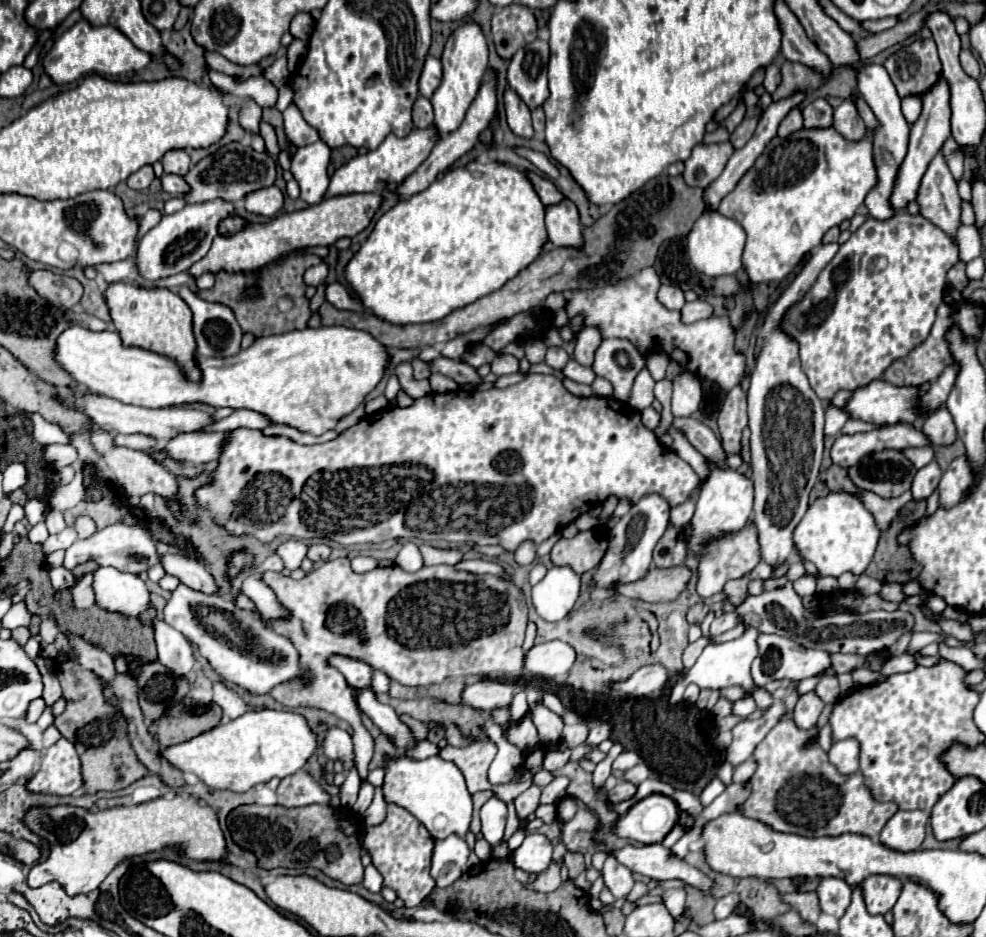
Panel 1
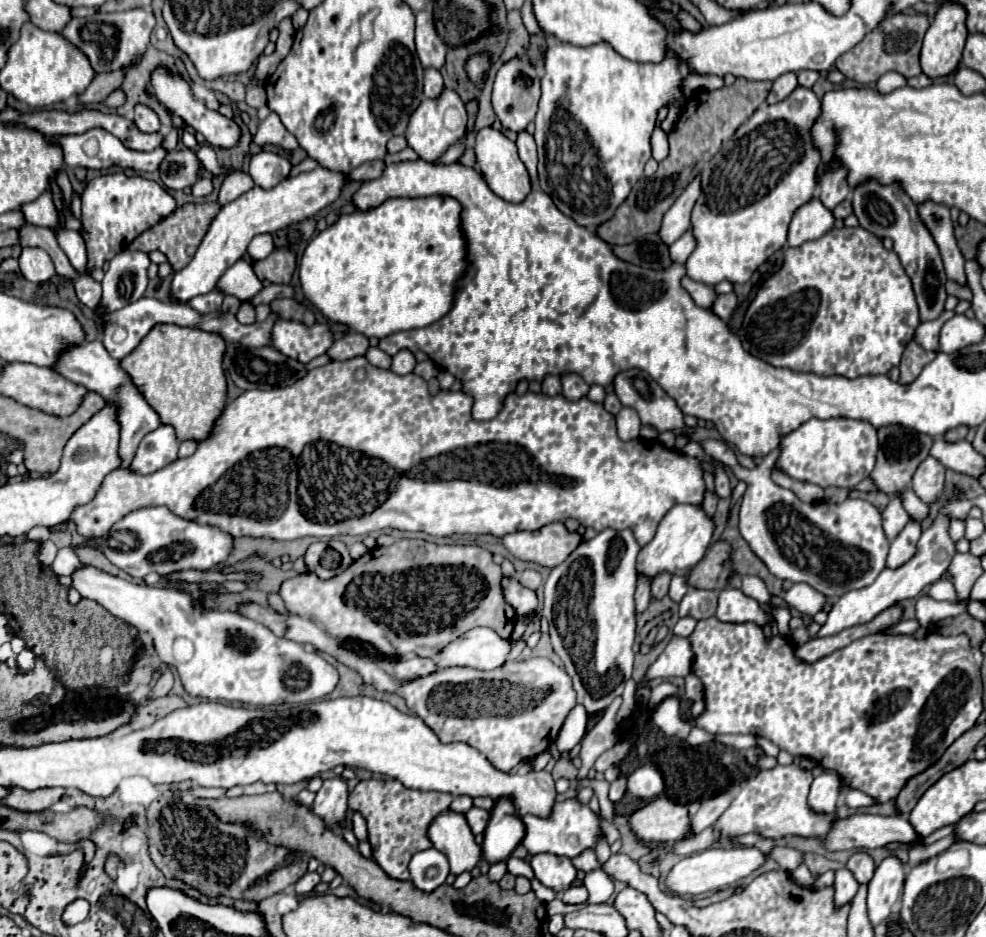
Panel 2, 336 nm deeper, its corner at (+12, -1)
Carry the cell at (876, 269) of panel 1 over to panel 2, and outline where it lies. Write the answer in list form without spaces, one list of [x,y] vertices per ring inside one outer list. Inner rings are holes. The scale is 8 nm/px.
[[[834,228],[828,234],[824,234],[818,240],[812,242],[804,242],[798,248],[788,248],[784,252],[784,262],[782,268],[772,274],[768,278],[768,282],[764,282],[756,294],[756,298],[750,302],[746,314],[744,314],[744,322],[738,330],[738,338],[742,340],[744,350],[748,350],[752,356],[778,366],[778,368],[790,368],[794,372],[814,372],[818,376],[844,376],[844,378],[858,378],[858,376],[878,376],[878,374],[886,374],[890,368],[900,364],[902,352],[906,348],[906,344],[914,338],[914,332],[920,324],[920,318],[916,314],[916,298],[914,298],[914,290],[910,284],[910,278],[904,274],[904,268],[900,266],[900,260],[896,256],[896,252],[888,252],[882,246],[882,240],[876,238],[874,234],[870,234],[864,228]]]

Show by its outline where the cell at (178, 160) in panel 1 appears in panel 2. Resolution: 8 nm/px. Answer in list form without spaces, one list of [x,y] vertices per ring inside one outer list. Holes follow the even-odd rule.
[[[136,104],[134,106],[134,124],[142,132],[156,132],[156,130],[160,130],[160,122],[158,122],[156,112],[152,108],[144,106],[144,104]]]

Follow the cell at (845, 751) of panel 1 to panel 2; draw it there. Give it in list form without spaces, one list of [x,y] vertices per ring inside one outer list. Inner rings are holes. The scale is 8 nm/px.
[[[824,772],[814,778],[810,786],[808,806],[816,814],[834,814],[836,802],[838,802],[838,788],[840,788],[840,776],[834,772]]]

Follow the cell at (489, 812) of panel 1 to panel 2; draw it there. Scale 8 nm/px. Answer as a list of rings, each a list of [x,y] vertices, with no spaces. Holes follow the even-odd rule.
[[[470,808],[466,812],[466,820],[468,820],[468,826],[472,828],[474,834],[482,834],[486,824],[488,824],[488,820],[490,820],[490,812],[486,812],[482,808]]]

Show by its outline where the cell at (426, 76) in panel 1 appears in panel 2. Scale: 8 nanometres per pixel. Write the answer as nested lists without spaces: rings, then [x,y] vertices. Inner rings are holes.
[[[428,68],[424,74],[424,96],[426,98],[438,98],[444,90],[444,82],[442,82],[442,74],[438,70]]]

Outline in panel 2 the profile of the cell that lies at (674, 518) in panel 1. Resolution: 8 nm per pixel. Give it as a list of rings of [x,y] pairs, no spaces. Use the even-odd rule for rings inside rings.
[[[644,576],[638,578],[634,598],[636,598],[636,614],[642,614],[650,604],[650,582]]]

